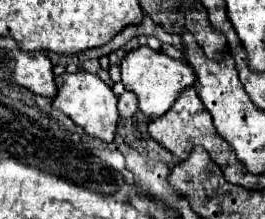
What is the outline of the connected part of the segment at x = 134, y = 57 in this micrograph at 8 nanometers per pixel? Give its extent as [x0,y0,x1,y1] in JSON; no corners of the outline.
[121,46,195,118]

